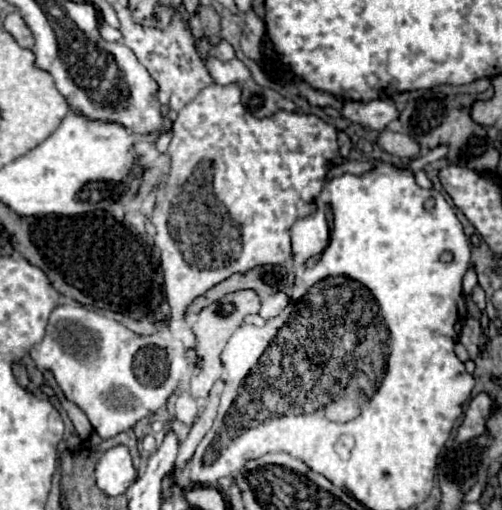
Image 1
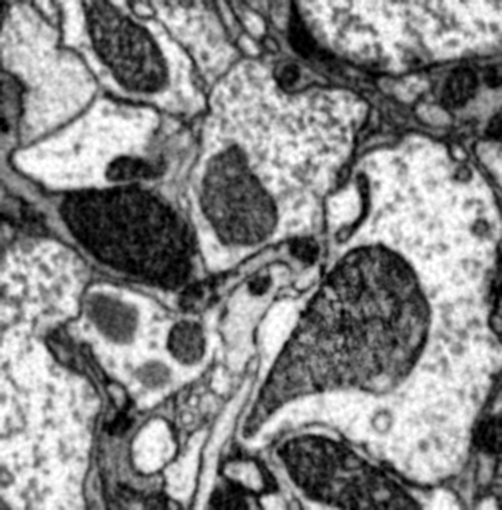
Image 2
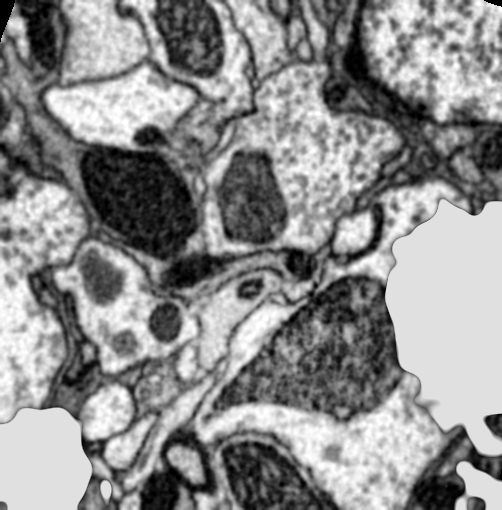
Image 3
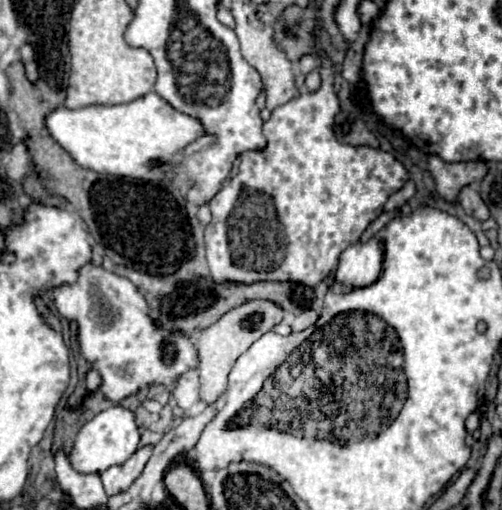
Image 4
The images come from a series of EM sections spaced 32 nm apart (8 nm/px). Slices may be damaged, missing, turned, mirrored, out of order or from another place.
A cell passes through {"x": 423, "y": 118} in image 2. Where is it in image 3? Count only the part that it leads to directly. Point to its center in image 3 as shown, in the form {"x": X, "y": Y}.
{"x": 465, "y": 168}

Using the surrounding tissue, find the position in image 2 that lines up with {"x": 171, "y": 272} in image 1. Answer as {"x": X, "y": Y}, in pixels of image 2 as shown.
{"x": 205, "y": 247}

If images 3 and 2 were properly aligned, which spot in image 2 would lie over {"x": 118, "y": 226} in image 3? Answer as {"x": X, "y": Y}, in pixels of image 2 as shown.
{"x": 115, "y": 263}

